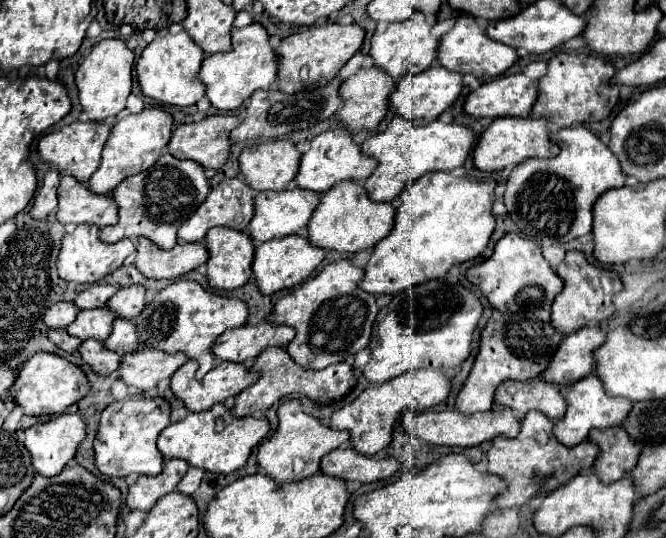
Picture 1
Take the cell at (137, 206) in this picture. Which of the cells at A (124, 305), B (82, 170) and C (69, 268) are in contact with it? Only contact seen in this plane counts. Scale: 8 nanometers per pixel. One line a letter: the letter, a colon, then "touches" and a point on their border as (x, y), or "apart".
A: apart
B: apart
C: touches (115, 241)

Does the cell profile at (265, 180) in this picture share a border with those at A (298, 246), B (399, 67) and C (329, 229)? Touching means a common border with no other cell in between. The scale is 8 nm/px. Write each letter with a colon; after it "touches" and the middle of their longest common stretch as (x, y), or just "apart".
A: apart
B: apart
C: apart

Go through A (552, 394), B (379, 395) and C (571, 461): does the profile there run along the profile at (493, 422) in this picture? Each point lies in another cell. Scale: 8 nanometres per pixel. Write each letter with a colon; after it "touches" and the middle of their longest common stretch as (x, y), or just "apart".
A: touches (509, 407)
B: touches (415, 412)
C: touches (507, 435)

